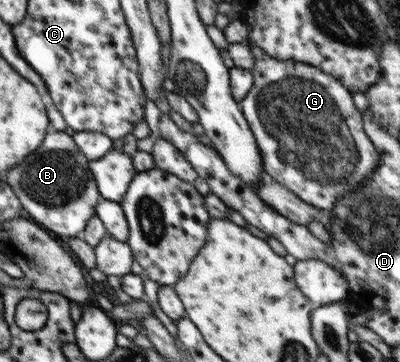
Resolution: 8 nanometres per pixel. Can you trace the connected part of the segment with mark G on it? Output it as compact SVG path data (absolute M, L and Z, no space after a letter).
M249 46L249 48L251 48L251 52L254 54L256 60L256 65L250 70L254 83L248 95L239 102L239 106L241 107L242 114L244 114L244 118L248 122L248 126L250 126L250 130L252 130L252 134L254 134L254 138L256 138L264 173L270 176L272 180L285 186L290 192L296 194L306 204L315 206L318 209L328 210L328 213L330 213L334 209L334 205L338 203L338 199L344 197L344 194L350 192L350 190L354 190L358 186L358 182L366 182L368 177L372 177L374 169L379 164L378 150L376 150L376 146L372 144L372 141L368 138L368 134L366 134L366 130L364 130L362 112L354 105L353 94L336 80L334 76L326 74L326 72L322 72L322 70L316 67L304 65L303 63L275 60L267 56L263 51L260 51L257 47Z

